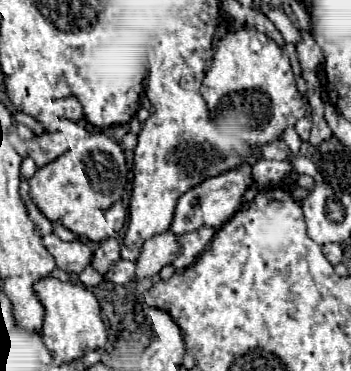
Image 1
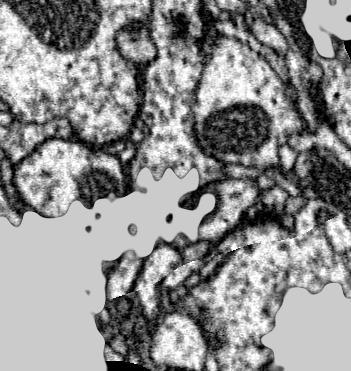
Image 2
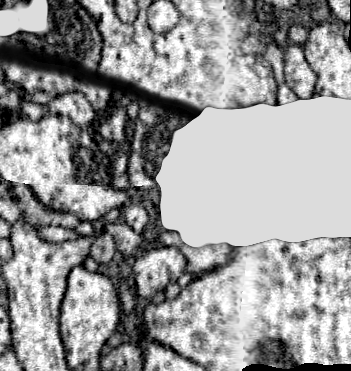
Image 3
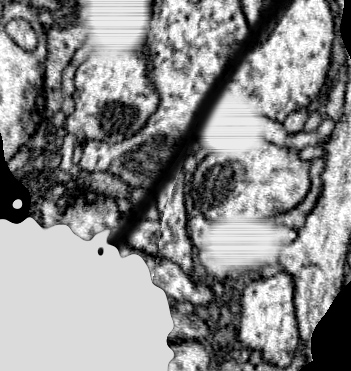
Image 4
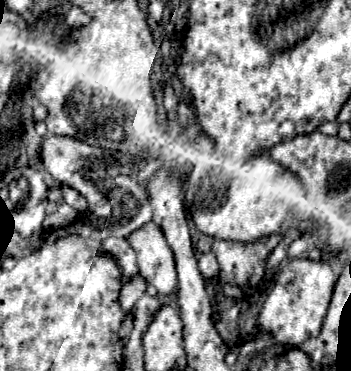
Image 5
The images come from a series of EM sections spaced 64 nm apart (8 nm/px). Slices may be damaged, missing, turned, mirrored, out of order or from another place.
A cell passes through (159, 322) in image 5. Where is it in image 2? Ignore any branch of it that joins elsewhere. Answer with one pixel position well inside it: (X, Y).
(178, 342)

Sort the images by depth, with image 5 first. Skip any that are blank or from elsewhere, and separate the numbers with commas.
5, 2, 1, 4, 3

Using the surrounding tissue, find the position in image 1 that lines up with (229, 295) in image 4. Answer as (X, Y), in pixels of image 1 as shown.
(112, 300)

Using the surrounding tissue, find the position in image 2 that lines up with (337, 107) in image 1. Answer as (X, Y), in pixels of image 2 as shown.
(331, 125)

